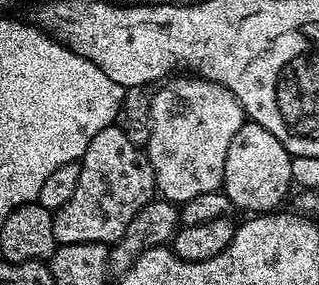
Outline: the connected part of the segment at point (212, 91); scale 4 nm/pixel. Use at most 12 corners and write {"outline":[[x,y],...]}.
{"outline":[[170,77],[151,95],[160,198],[222,190],[247,121],[221,83]]}

